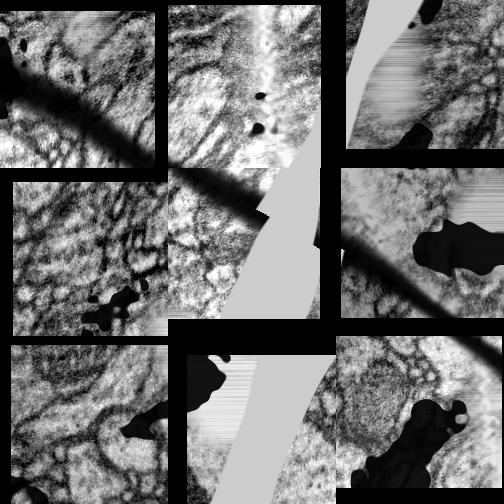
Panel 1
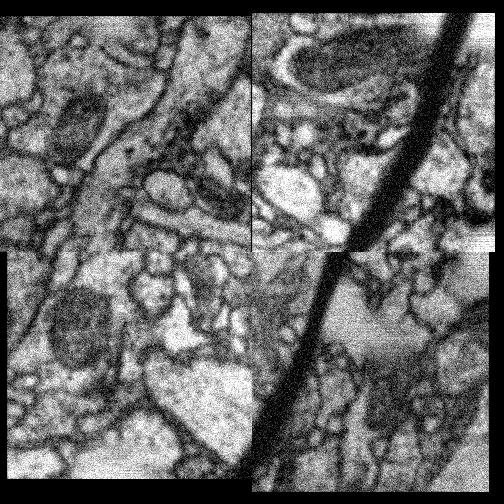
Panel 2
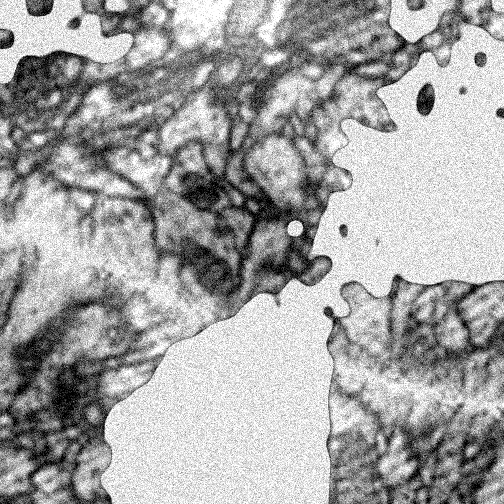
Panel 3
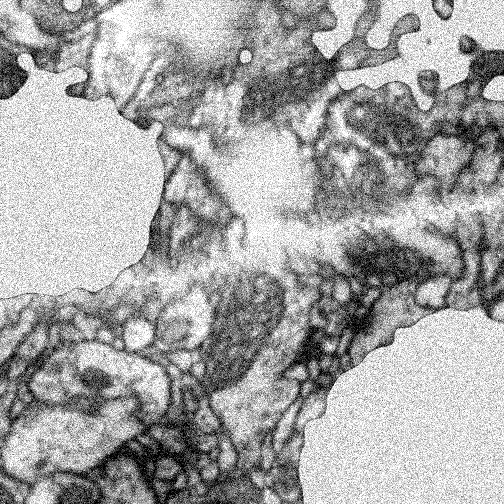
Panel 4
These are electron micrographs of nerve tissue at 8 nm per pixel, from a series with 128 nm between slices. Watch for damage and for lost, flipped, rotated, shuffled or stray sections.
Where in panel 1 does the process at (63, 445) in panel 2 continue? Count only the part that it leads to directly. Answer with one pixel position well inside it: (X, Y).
(39, 467)

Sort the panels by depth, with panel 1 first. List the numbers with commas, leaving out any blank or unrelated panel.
1, 2, 3, 4

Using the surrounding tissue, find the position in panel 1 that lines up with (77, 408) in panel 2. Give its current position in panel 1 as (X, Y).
(58, 414)

